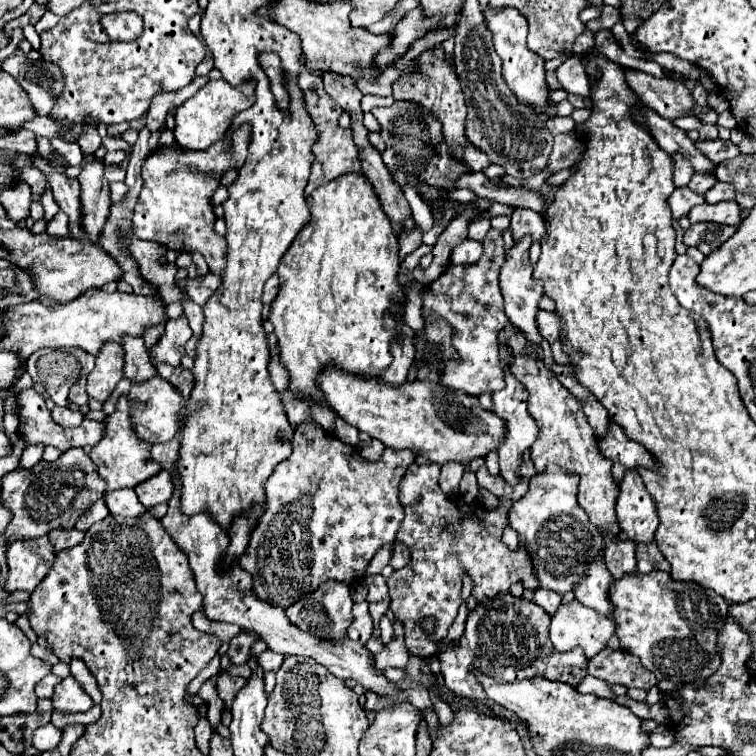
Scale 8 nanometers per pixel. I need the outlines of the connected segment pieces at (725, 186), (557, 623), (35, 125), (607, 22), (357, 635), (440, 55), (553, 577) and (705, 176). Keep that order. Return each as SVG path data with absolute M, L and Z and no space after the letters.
M716 183L704 197L706 197L706 203L720 203L720 201L730 201L734 199L734 187L730 183Z
M576 599L568 605L560 605L552 615L550 641L560 651L566 653L574 647L582 647L586 657L594 657L606 647L608 639L614 635L614 621L590 607L584 607Z
M34 117L32 121L22 123L20 129L30 129L32 133L42 135L42 137L48 137L48 139L50 137L60 137L60 131L62 131L60 123L54 121L54 119L50 119L50 117Z
M602 7L602 15L598 19L594 19L594 21L586 23L586 27L596 33L600 29L612 29L616 21L620 21L618 19L618 9L614 9L614 7Z
M356 603L354 609L352 609L352 615L354 615L354 621L352 625L348 627L346 635L350 639L356 639L356 641L368 641L372 637L372 617L368 613L368 603Z
M432 47L428 51L424 51L418 57L418 67L414 71L402 73L394 83L392 83L392 97L394 99L406 99L406 101L414 101L414 103L422 103L424 107L430 107L440 123L442 123L442 131L446 135L446 139L454 139L454 143L462 143L462 147L466 147L466 165L472 167L472 171L484 171L488 167L488 157L472 147L472 143L466 139L462 125L466 123L466 103L464 103L464 93L460 89L460 81L452 69L452 65L446 61L444 49Z
M546 469L544 473L536 473L530 479L530 489L526 491L526 495L514 501L514 505L508 509L508 525L516 529L520 545L530 547L530 557L540 587L556 591L560 595L572 591L572 585L582 579L586 563L594 555L602 557L604 551L602 533L588 521L588 515L578 507L576 491L576 475L564 471L554 473Z
M696 173L696 175L690 179L688 187L690 187L692 191L698 191L698 193L704 195L714 183L716 183L716 177L714 177L714 175L710 175L710 173Z

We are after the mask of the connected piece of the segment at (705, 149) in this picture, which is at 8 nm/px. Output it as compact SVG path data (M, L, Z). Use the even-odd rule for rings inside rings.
M722 139L696 141L696 149L702 151L702 155L706 155L714 165L718 165L718 163L722 163L726 159L734 159L736 155L740 155L740 149L732 141L722 141Z

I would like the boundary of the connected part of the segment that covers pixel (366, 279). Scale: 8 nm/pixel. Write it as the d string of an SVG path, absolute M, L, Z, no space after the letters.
M346 173L340 175L338 179L332 179L326 185L320 185L318 189L312 191L312 201L310 201L310 211L312 211L312 219L302 227L302 231L298 233L298 237L294 239L294 243L290 245L290 249L286 251L286 255L280 259L278 265L278 277L280 277L280 291L278 297L272 303L272 311L270 311L270 321L274 325L274 333L278 337L280 343L280 361L282 365L290 371L290 389L292 393L300 395L300 397L314 397L320 403L324 403L324 395L322 391L318 391L316 385L316 377L320 375L322 367L328 365L330 361L334 361L340 369L350 371L350 373L362 373L362 375L382 375L382 371L390 365L390 343L394 339L394 319L388 313L388 309L394 305L394 301L400 297L400 287L398 287L398 279L396 273L400 269L398 265L398 235L390 223L390 219L386 217L386 213L382 211L380 199L374 191L374 187L368 183L368 179L364 177L364 173Z

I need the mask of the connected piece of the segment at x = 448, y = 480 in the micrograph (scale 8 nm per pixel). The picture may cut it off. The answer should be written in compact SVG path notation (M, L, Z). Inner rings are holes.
M456 461L444 463L442 465L442 473L440 473L440 489L446 495L456 495L460 479L462 479L462 473L464 473L462 463L456 463Z

